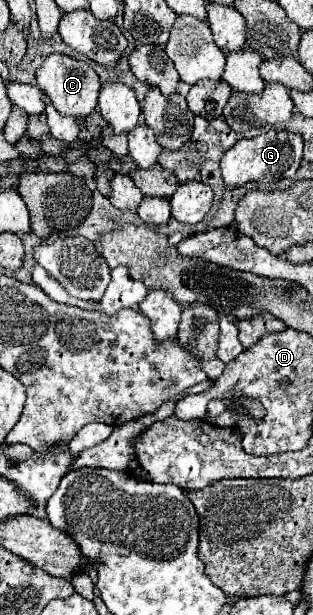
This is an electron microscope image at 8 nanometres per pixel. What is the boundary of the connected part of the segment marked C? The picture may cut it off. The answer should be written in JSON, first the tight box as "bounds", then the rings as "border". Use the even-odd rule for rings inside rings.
{"bounds":[36,54,100,118],"border":[[[48,54],[44,58],[42,66],[36,70],[36,84],[44,90],[44,94],[52,100],[54,108],[60,114],[74,116],[74,118],[84,118],[88,116],[98,102],[98,90],[100,90],[100,78],[98,74],[82,60],[74,60],[66,54]]]}

